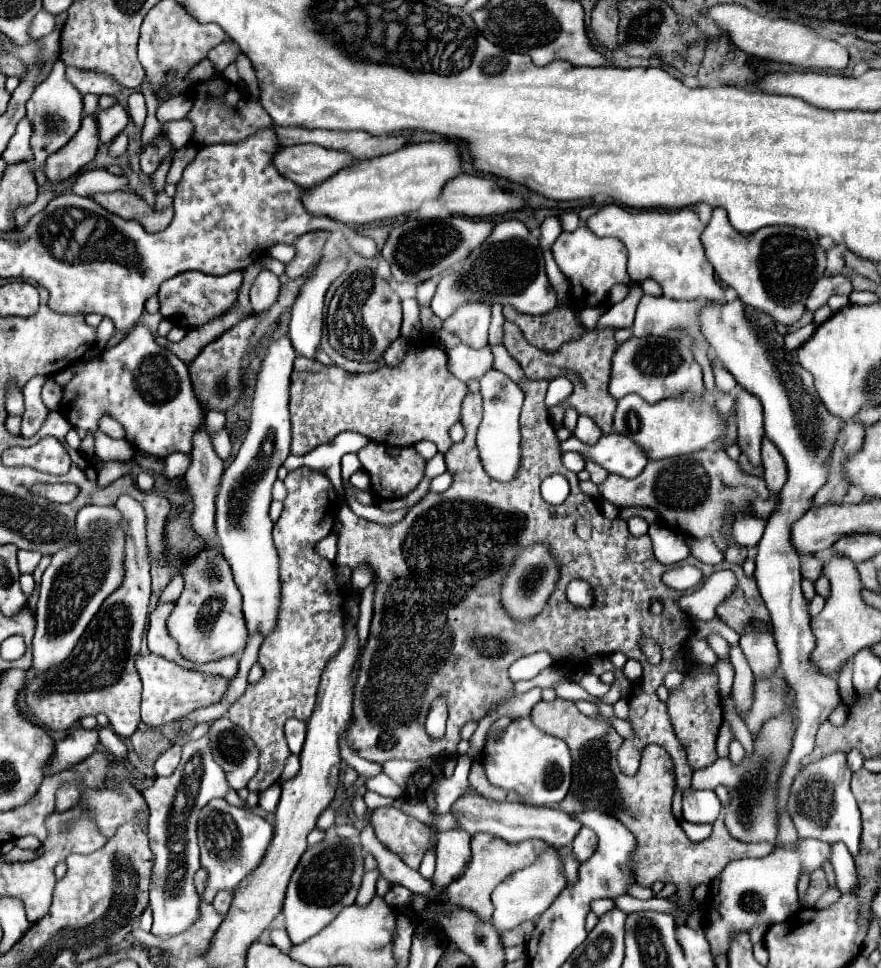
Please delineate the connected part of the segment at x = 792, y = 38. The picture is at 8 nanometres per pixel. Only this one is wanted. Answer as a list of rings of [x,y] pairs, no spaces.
[[[714,4],[706,10],[706,18],[710,18],[722,32],[728,34],[728,40],[748,56],[756,56],[770,62],[792,64],[792,66],[810,66],[810,68],[830,68],[830,70],[846,70],[850,56],[848,50],[836,40],[824,38],[802,24],[790,20],[772,20],[766,18],[746,6],[738,4]]]

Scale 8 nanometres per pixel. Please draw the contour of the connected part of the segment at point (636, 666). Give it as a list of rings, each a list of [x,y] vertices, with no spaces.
[[[628,659],[623,670],[625,676],[632,682],[638,681],[642,676],[642,666],[640,662],[634,659]]]

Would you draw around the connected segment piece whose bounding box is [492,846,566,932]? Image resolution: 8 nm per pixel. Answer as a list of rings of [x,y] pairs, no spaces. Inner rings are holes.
[[[548,846],[532,866],[514,872],[492,892],[492,904],[494,904],[492,920],[496,930],[498,932],[512,930],[522,922],[534,920],[536,916],[544,914],[564,888],[566,888],[566,874],[564,874],[562,860],[558,856],[558,850]]]

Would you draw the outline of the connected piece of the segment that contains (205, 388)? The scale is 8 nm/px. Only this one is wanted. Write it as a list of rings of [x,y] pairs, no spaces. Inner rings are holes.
[[[252,314],[244,320],[240,320],[234,328],[226,330],[218,340],[210,342],[198,356],[196,360],[188,366],[188,372],[190,372],[190,380],[192,380],[192,388],[194,388],[194,394],[196,398],[200,400],[200,404],[206,408],[206,410],[216,410],[216,412],[226,412],[228,408],[232,408],[234,404],[238,404],[240,400],[240,392],[242,392],[242,358],[246,354],[246,348],[252,340],[252,334],[256,330],[256,326],[260,324],[262,316],[260,314]],[[220,376],[226,376],[226,382],[228,382],[228,392],[224,396],[220,396],[216,392],[216,382]]]

